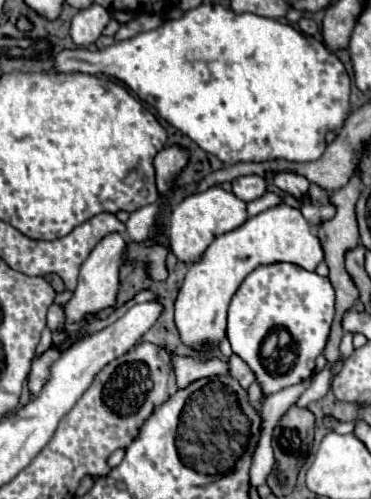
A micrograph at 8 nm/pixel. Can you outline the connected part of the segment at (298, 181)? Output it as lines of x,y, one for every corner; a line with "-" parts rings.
282,171
274,177
274,185
278,189
282,189
284,193
292,195
294,199
308,199
310,197
310,183
306,177
296,175
296,173
288,173

